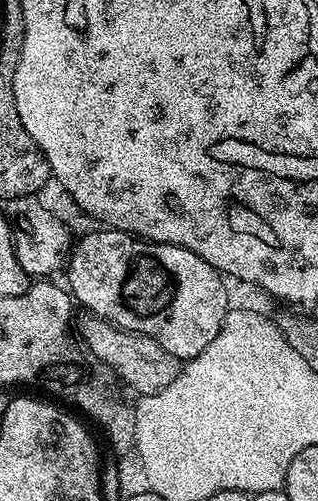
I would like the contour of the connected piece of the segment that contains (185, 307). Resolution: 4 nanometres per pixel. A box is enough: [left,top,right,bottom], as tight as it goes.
[64,229,232,359]

